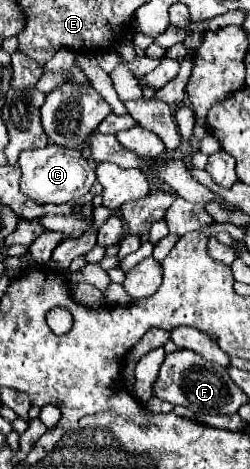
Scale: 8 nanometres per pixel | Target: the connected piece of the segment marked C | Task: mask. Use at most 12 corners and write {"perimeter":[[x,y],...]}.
{"perimeter":[[47,145],[19,157],[21,193],[39,205],[89,193],[95,165]]}

